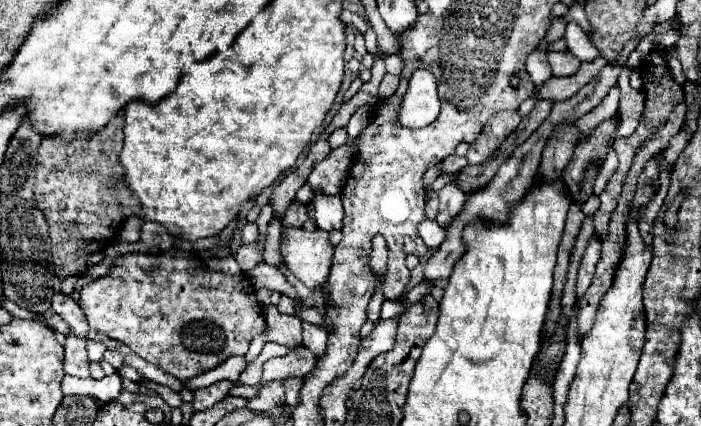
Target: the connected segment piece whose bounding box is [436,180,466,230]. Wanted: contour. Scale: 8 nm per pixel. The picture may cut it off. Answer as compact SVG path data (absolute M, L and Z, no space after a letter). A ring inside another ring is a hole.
M456 180L442 190L438 190L438 200L440 200L440 212L436 216L436 222L440 228L446 230L446 226L452 222L452 218L462 210L466 198L460 188L456 188Z

